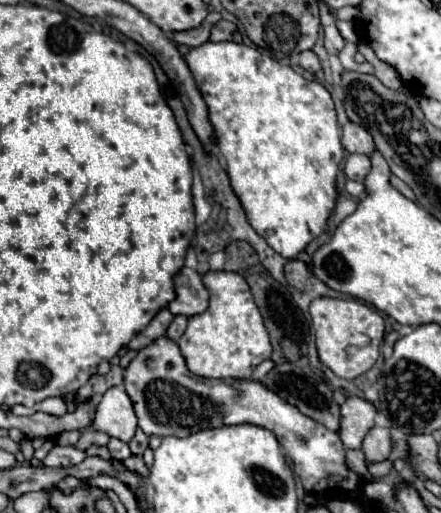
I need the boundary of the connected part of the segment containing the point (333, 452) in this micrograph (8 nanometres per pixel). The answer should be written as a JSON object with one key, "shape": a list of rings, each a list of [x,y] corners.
{"shape":[[[159,337],[151,345],[137,351],[135,359],[125,369],[125,391],[133,401],[133,407],[139,419],[139,427],[147,435],[187,437],[201,429],[245,425],[245,423],[257,425],[257,427],[269,429],[277,437],[285,457],[293,461],[295,473],[299,475],[305,491],[317,497],[337,497],[341,491],[339,481],[347,475],[347,465],[345,465],[345,445],[341,443],[337,433],[329,431],[325,425],[313,421],[311,417],[305,417],[295,405],[289,405],[289,401],[285,401],[283,397],[277,397],[277,393],[273,393],[271,389],[265,389],[261,381],[237,381],[237,387],[235,387],[231,381],[225,381],[225,379],[203,379],[203,377],[199,379],[191,375],[179,351],[179,345],[171,341],[169,337]]]}

